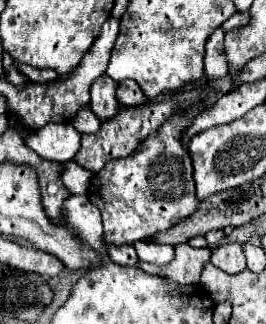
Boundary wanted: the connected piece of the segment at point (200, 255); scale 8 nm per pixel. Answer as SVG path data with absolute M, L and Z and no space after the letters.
M177 244L175 246L175 258L165 264L165 268L157 268L151 264L137 264L147 274L157 274L163 278L177 280L179 284L199 284L199 274L203 270L205 260L209 260L211 250L209 248L191 248L189 244Z

